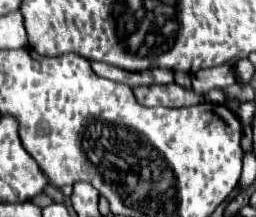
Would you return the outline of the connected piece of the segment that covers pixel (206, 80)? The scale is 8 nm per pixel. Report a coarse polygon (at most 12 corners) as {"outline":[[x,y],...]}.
{"outline":[[234,61],[192,75],[192,91],[206,95],[237,82]]}

